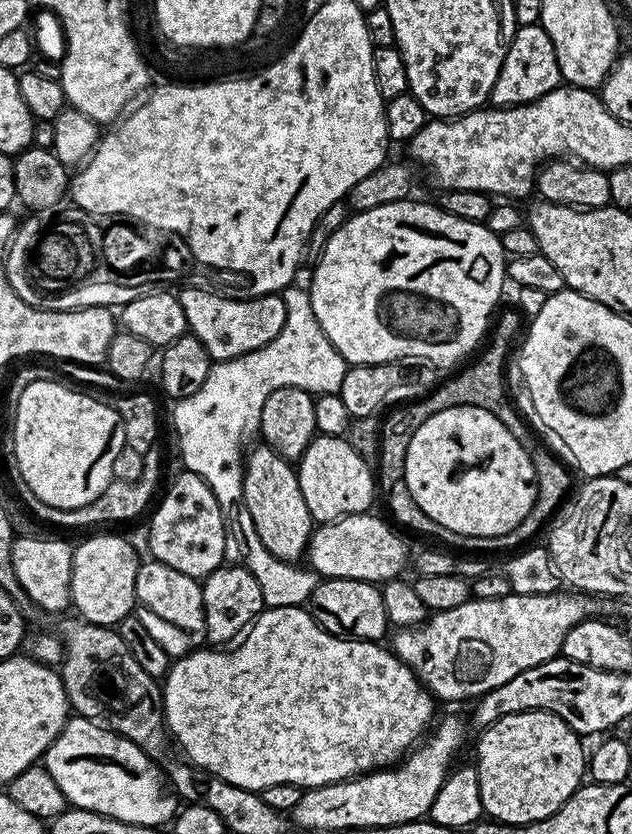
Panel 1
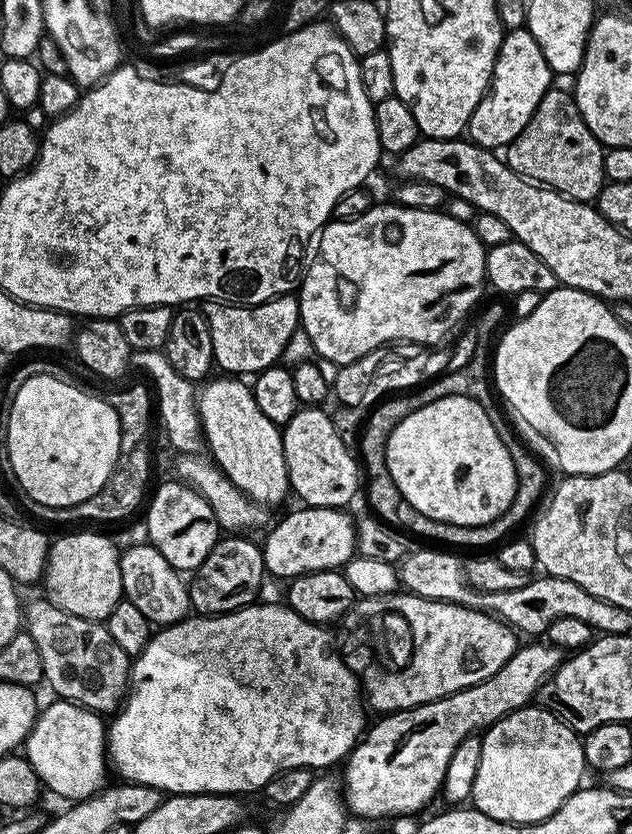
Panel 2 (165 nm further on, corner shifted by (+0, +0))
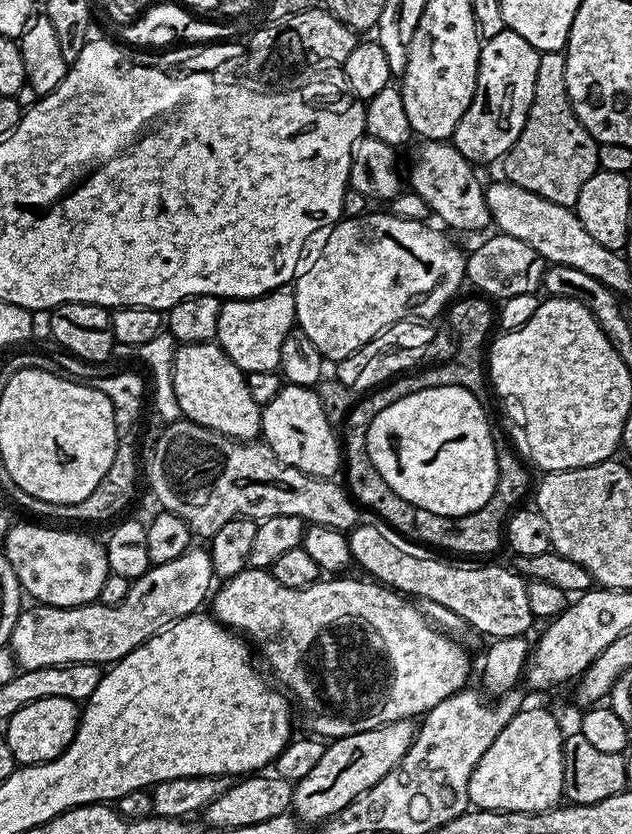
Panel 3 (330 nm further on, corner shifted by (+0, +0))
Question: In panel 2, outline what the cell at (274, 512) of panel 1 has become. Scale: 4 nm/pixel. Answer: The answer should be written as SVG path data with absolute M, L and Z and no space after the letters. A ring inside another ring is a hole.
M220 374L201 387L205 388L200 400L198 396L198 411L206 448L212 451L208 452L216 467L249 499L265 506L280 504L290 492L284 437L281 429L258 410L251 387L240 380L243 379Z

